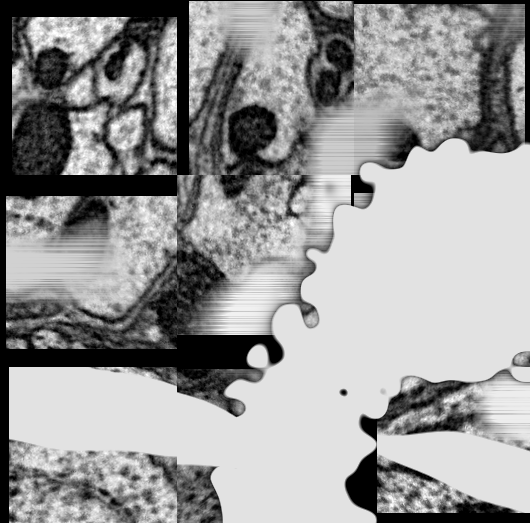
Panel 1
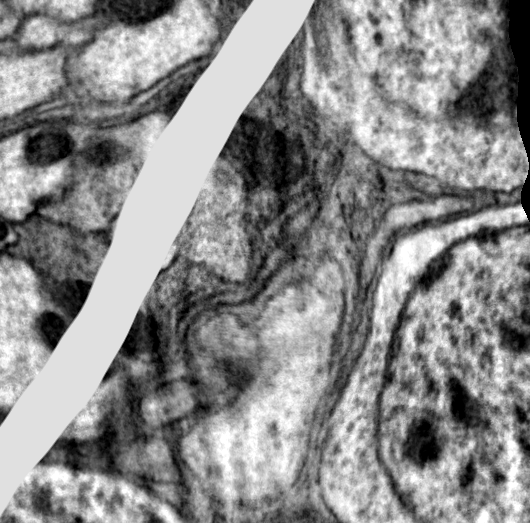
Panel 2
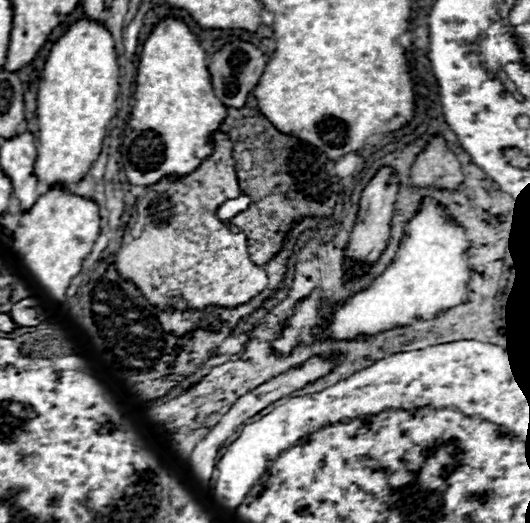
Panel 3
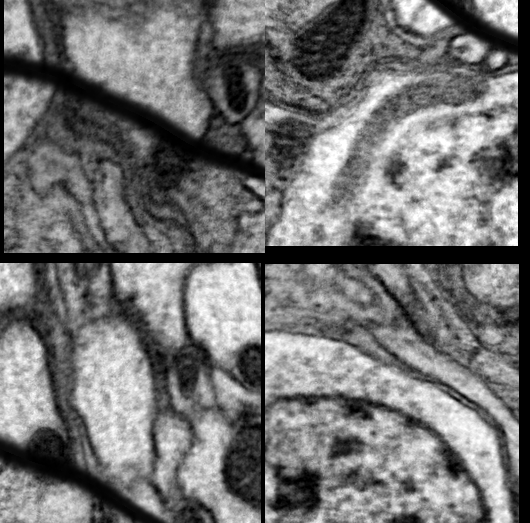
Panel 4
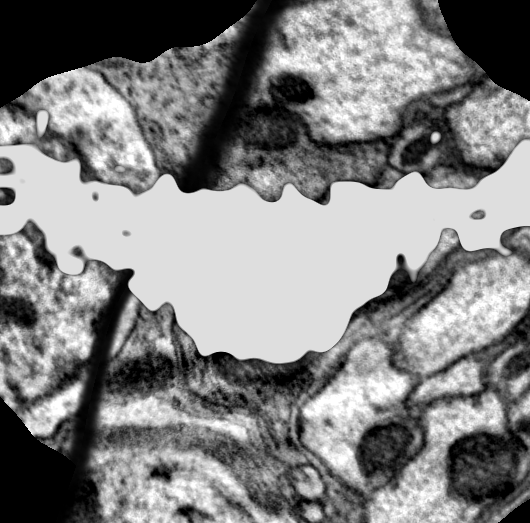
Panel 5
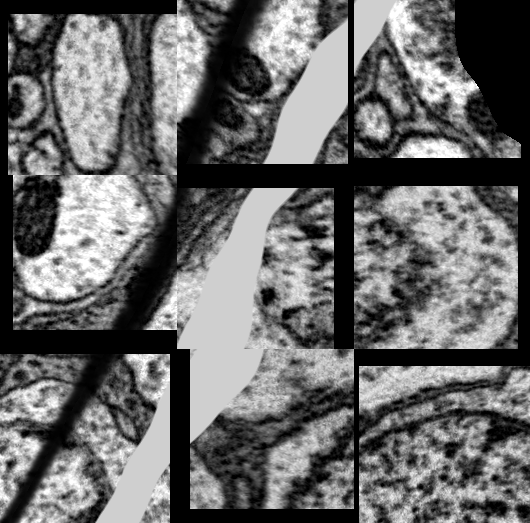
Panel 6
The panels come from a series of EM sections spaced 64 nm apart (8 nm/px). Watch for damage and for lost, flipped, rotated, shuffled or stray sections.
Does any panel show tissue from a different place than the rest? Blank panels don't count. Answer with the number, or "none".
none

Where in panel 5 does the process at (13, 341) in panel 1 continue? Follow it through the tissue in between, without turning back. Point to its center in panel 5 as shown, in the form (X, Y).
(312, 512)

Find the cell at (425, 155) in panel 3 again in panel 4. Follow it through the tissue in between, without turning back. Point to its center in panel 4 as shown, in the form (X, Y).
(50, 164)

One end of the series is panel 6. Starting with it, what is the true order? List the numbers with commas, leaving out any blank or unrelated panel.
6, 1, 2, 3, 4, 5

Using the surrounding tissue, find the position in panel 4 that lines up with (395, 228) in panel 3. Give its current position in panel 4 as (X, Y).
(89, 207)

